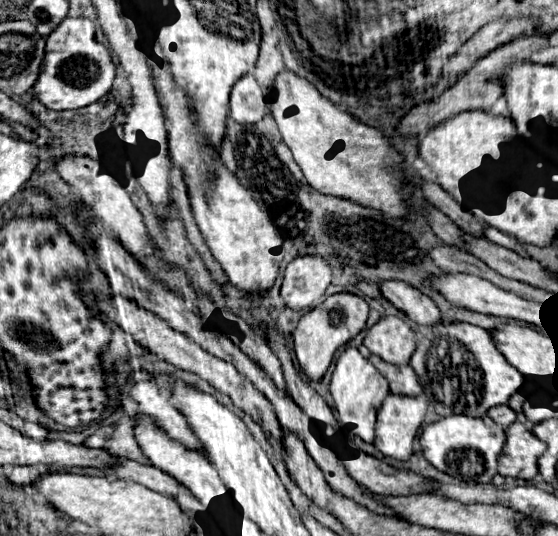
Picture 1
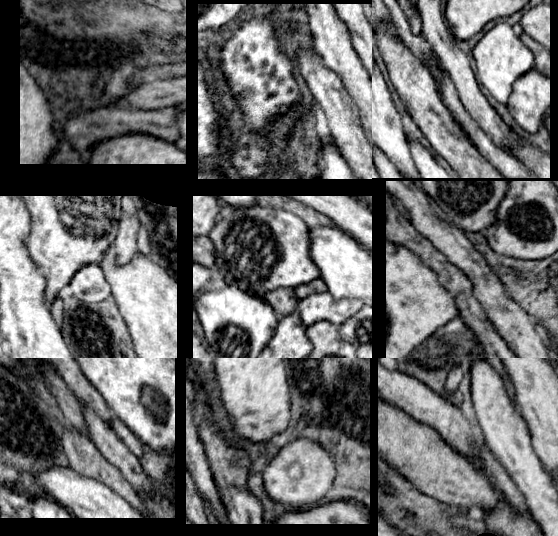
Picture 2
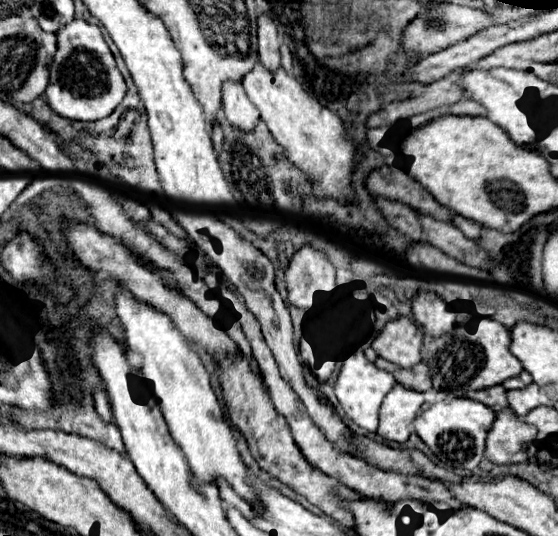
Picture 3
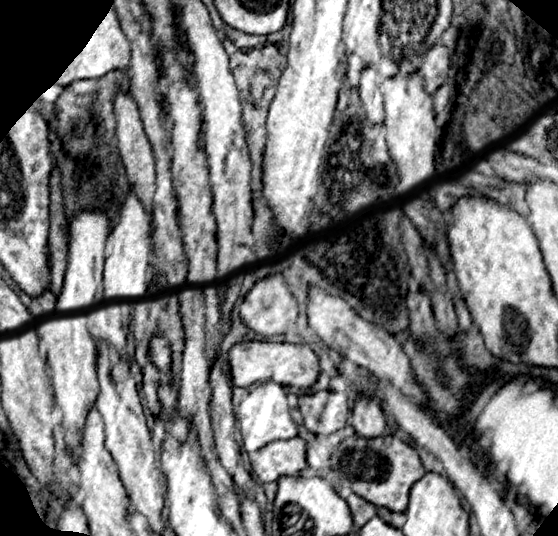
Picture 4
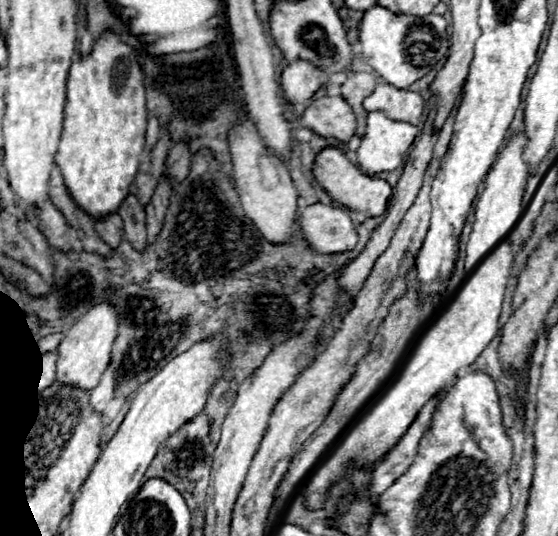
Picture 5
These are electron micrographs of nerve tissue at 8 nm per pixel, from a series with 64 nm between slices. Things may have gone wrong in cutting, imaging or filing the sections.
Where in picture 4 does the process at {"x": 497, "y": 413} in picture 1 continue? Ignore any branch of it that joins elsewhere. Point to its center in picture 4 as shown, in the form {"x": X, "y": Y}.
{"x": 363, "y": 512}

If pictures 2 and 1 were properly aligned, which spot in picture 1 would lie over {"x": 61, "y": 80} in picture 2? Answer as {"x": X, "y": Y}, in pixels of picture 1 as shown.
{"x": 367, "y": 98}

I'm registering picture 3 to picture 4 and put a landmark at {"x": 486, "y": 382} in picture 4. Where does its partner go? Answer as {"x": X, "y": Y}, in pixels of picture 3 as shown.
{"x": 505, "y": 251}

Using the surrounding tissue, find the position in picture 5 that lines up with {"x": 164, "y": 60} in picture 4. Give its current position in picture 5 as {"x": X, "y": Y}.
{"x": 260, "y": 519}

